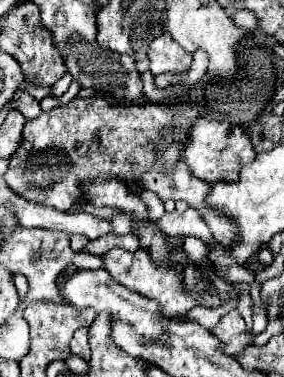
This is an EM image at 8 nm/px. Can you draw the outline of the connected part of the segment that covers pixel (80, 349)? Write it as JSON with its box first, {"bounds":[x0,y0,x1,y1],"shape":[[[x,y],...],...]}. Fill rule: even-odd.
{"bounds":[71,327,91,361],"shape":[[[87,327],[83,329],[77,329],[77,333],[73,335],[73,341],[71,341],[71,353],[89,361],[91,357],[91,351],[89,351],[89,341],[87,341]]]}

